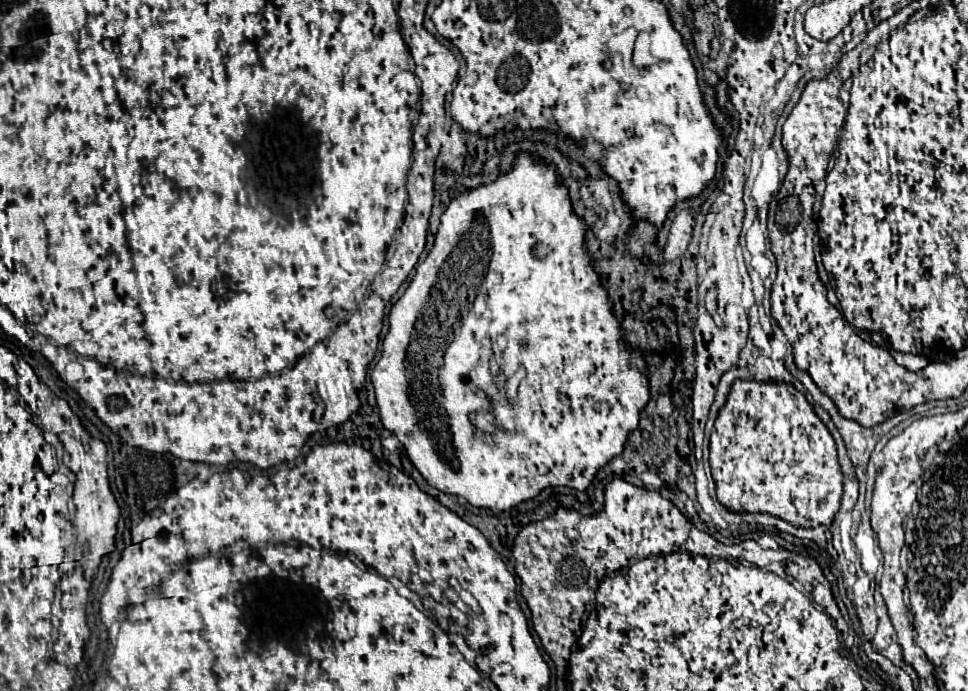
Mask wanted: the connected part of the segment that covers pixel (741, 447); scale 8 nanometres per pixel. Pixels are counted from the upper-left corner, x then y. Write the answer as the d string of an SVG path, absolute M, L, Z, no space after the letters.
M735 382L719 418L715 420L709 460L717 484L717 500L729 510L765 512L803 528L831 524L839 510L843 474L837 462L835 440L815 414L813 406L793 388L793 384L771 386L765 382Z

